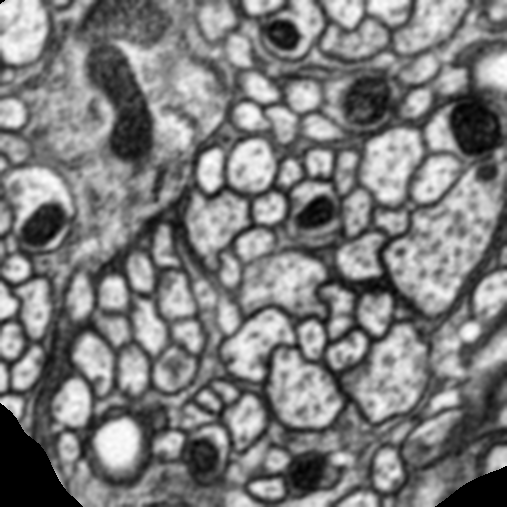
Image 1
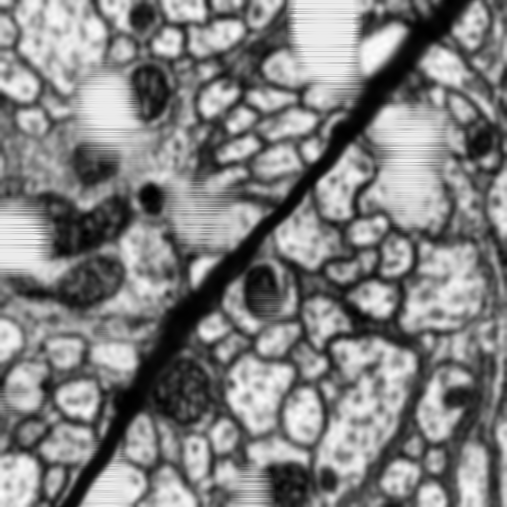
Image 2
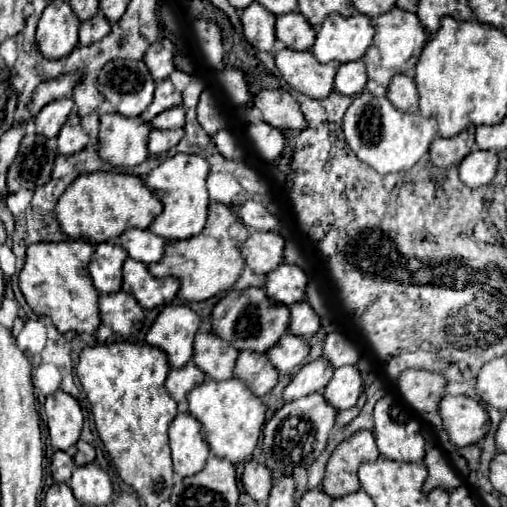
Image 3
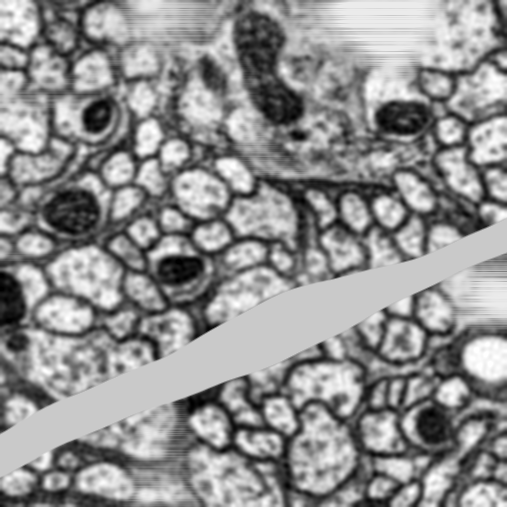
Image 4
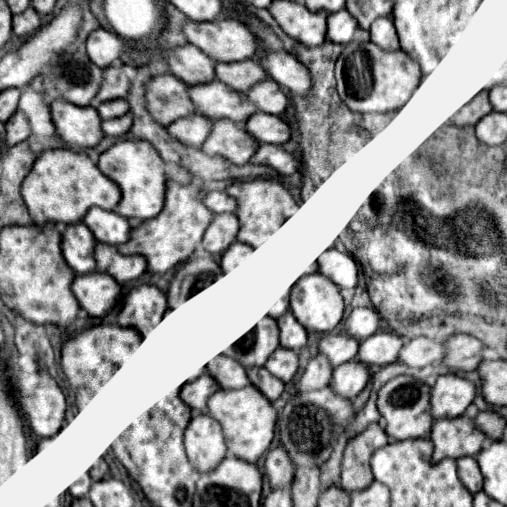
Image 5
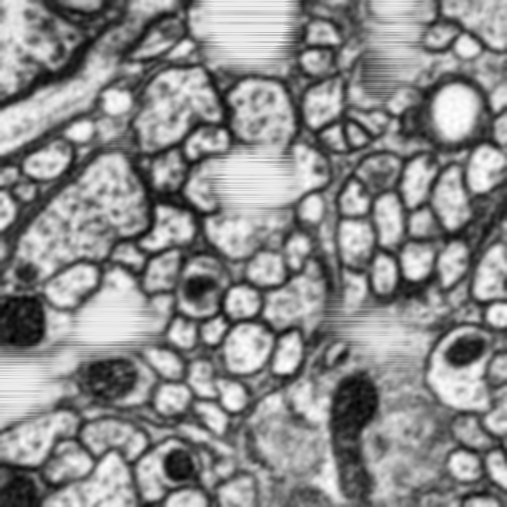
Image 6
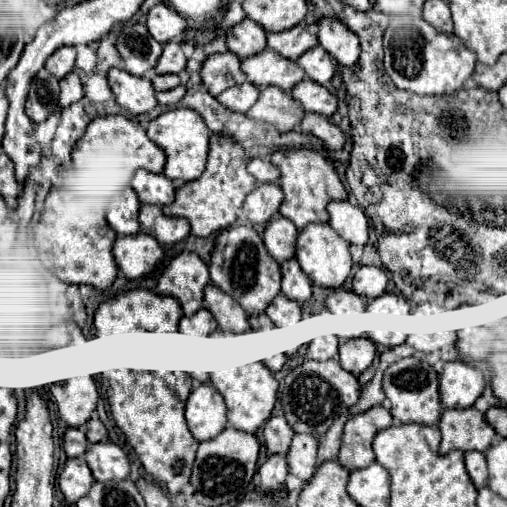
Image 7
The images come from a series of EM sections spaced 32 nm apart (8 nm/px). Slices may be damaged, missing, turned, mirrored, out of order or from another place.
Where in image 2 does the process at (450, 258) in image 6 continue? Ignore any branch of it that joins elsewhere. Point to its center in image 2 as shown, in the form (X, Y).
(224, 92)

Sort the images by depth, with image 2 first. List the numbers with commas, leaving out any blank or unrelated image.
2, 7, 5, 4, 1, 3, 6

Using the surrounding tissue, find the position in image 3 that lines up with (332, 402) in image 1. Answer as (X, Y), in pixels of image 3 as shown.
(75, 225)

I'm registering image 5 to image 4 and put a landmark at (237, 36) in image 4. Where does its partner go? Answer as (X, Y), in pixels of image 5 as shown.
(478, 253)

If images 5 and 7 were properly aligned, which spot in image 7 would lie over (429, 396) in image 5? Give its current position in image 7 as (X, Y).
(437, 383)

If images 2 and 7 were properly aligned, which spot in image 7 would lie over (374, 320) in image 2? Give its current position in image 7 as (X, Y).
(139, 276)

